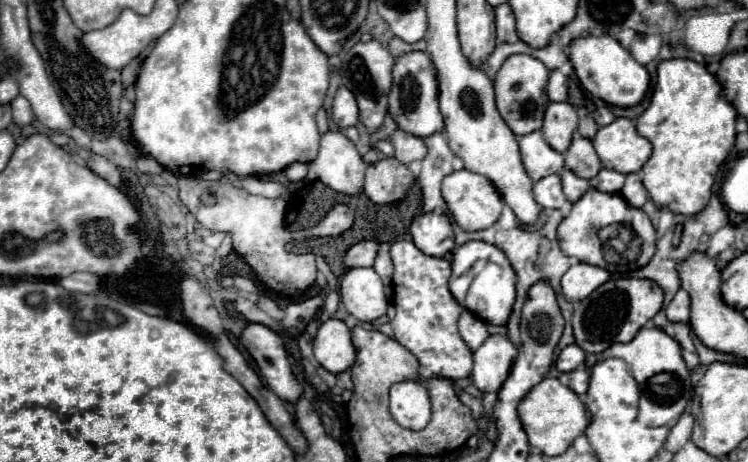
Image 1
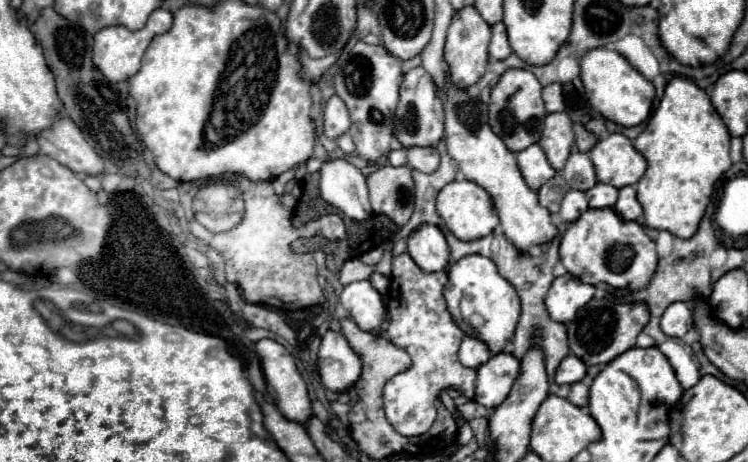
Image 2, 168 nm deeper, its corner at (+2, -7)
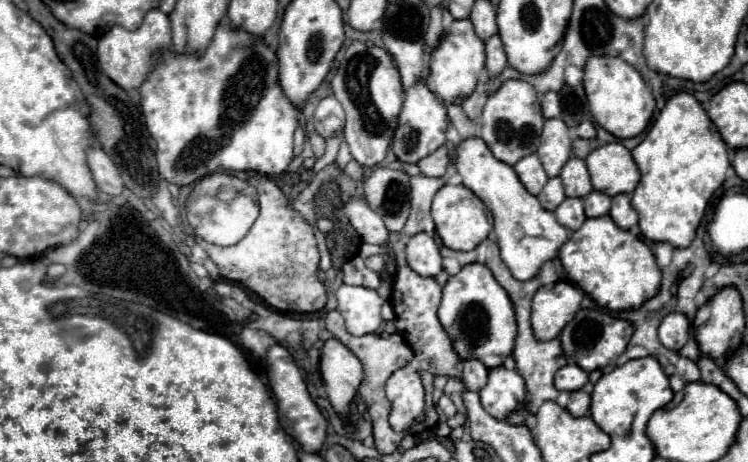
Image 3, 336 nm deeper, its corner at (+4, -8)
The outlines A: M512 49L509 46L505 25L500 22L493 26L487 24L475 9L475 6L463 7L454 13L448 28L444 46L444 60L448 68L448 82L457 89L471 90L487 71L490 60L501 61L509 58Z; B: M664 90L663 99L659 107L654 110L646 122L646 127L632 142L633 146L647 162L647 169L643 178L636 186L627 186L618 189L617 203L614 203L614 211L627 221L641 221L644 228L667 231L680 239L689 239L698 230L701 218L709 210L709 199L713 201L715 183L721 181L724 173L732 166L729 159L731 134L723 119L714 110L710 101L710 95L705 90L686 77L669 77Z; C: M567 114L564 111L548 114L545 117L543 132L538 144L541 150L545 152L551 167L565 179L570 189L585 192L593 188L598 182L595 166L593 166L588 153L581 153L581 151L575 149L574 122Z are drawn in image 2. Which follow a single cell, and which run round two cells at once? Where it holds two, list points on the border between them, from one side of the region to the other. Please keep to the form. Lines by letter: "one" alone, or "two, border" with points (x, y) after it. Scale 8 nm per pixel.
A: two, border (491, 26), (487, 50), (490, 59)
B: two, border (635, 187), (636, 200), (642, 208), (642, 219)
C: two, border (574, 149), (568, 154), (566, 161), (558, 172)

